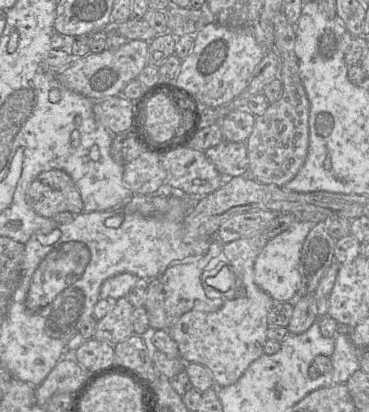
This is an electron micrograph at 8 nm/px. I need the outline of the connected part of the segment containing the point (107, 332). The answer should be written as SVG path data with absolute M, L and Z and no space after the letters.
M126 297L119 298L114 309L98 320L93 338L116 345L130 337L133 310Z

